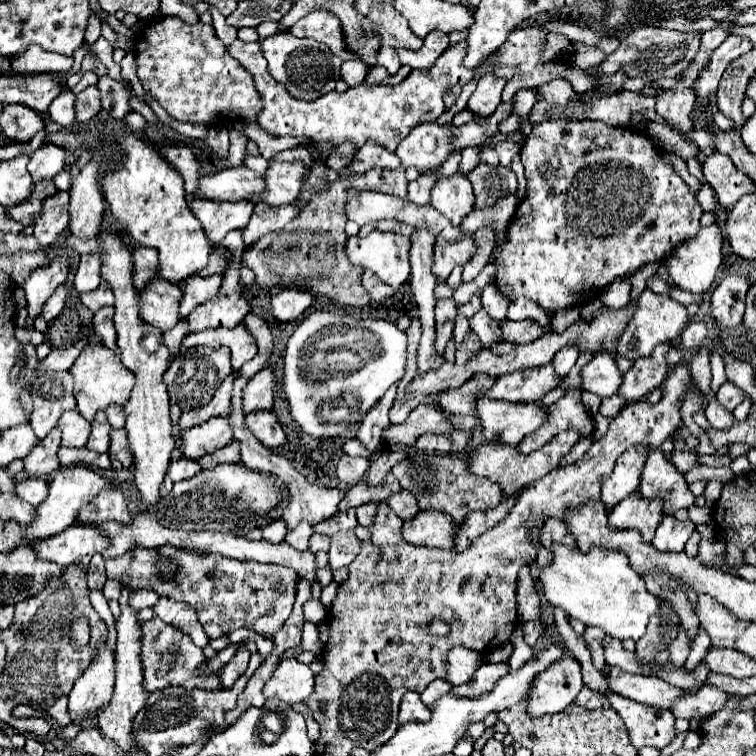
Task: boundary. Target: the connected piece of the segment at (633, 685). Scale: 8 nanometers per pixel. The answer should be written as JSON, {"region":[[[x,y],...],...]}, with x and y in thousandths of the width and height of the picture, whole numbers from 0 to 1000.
{"region":[[[807,882],[804,911],[836,927],[862,933],[870,938],[884,938],[884,940],[889,938],[889,930],[899,925],[899,919],[905,919],[905,914],[889,909],[886,903],[881,903],[868,893],[852,896],[847,890],[820,888],[817,882]]]}

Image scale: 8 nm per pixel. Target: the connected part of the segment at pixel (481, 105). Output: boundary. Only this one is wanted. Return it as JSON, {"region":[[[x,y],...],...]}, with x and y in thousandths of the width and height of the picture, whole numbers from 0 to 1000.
{"region":[[[651,97],[640,99],[630,120],[619,131],[619,147],[635,155],[646,155],[661,139],[661,126],[664,126],[667,112],[669,112],[669,104],[659,104]]]}

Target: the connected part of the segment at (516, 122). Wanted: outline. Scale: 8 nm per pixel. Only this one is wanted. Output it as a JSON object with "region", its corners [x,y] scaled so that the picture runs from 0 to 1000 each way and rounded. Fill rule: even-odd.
{"region":[[[677,152],[675,157],[669,157],[664,165],[661,165],[661,176],[680,176],[688,171],[690,163],[701,163],[701,152]]]}

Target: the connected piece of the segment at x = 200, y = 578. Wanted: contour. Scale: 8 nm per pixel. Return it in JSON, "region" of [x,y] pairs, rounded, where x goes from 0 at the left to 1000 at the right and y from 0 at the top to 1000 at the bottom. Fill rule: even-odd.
{"region":[[[217,721],[209,726],[185,726],[177,724],[172,731],[172,742],[140,742],[143,766],[153,766],[159,771],[169,771],[175,779],[201,779],[214,790],[228,795],[243,795],[259,806],[262,821],[267,824],[272,840],[286,845],[291,840],[302,840],[315,829],[328,829],[349,843],[360,843],[373,824],[386,811],[386,800],[392,795],[392,755],[370,747],[349,747],[333,742],[312,742],[286,731],[259,731],[233,726],[228,721]]]}

